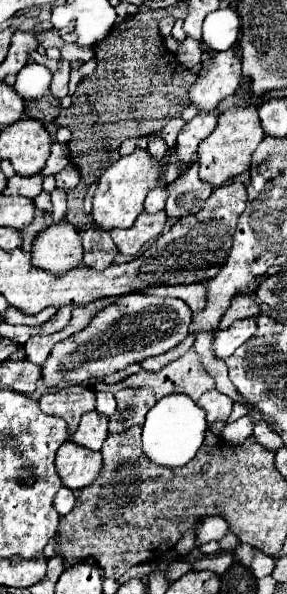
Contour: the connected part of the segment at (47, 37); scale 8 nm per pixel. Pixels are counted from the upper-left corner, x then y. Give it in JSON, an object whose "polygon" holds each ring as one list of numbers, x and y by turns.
{"polygon":[[47,30,47,32,41,32,41,34,39,34,39,44,41,44,43,48,51,48,51,46,63,46,61,36,57,34,57,30]]}

